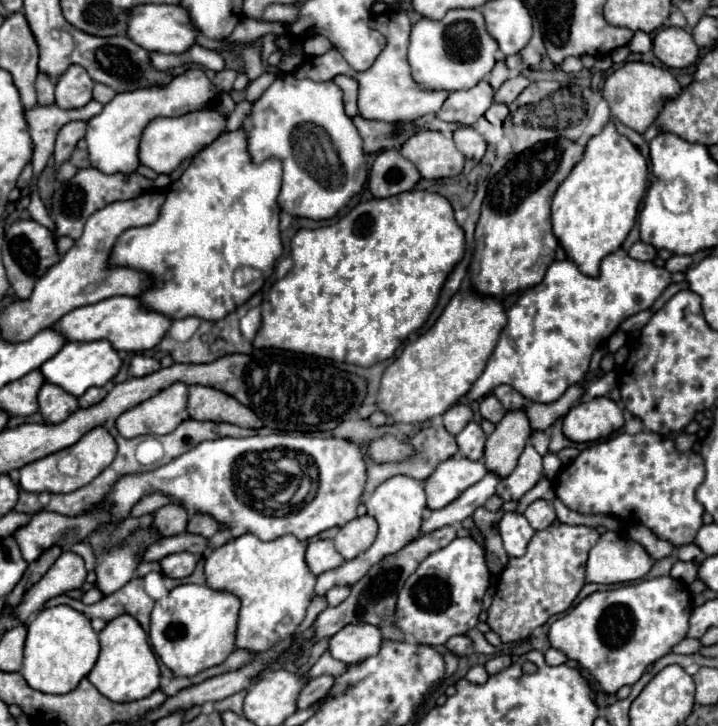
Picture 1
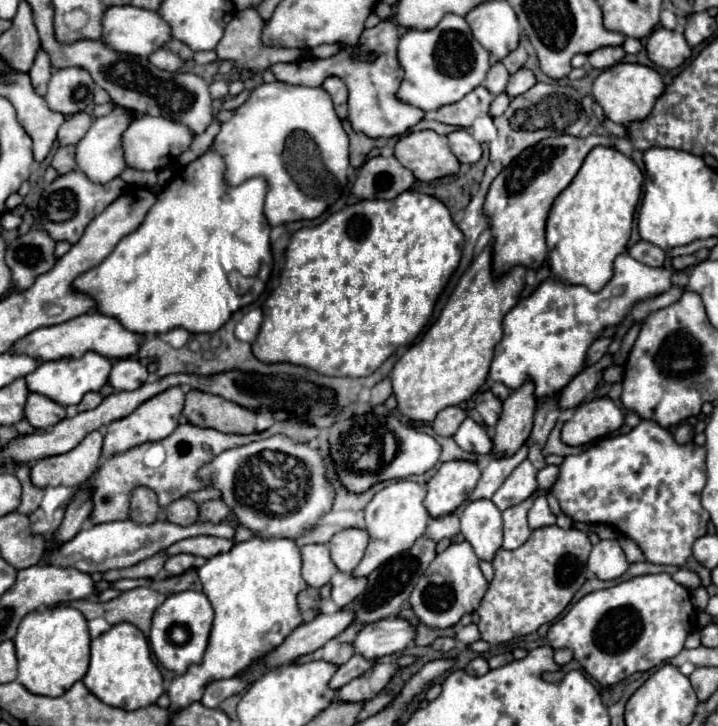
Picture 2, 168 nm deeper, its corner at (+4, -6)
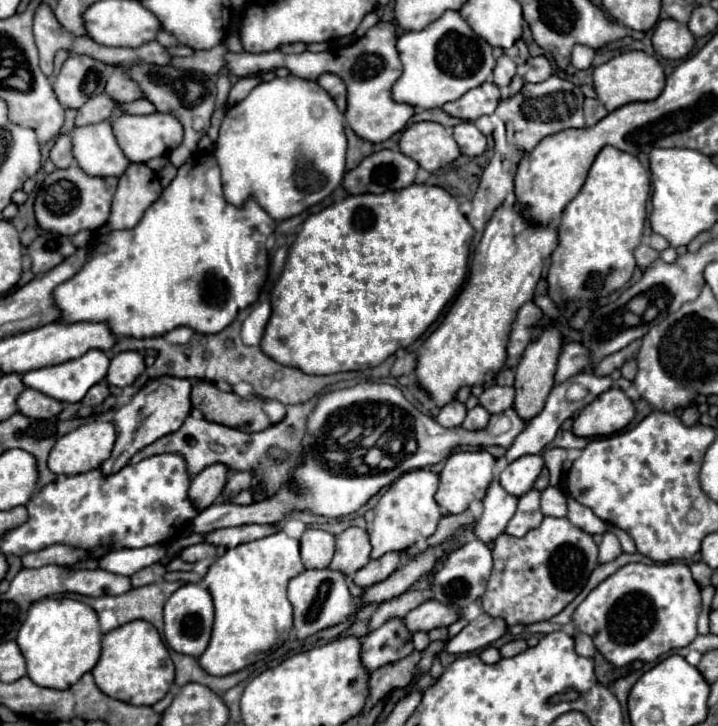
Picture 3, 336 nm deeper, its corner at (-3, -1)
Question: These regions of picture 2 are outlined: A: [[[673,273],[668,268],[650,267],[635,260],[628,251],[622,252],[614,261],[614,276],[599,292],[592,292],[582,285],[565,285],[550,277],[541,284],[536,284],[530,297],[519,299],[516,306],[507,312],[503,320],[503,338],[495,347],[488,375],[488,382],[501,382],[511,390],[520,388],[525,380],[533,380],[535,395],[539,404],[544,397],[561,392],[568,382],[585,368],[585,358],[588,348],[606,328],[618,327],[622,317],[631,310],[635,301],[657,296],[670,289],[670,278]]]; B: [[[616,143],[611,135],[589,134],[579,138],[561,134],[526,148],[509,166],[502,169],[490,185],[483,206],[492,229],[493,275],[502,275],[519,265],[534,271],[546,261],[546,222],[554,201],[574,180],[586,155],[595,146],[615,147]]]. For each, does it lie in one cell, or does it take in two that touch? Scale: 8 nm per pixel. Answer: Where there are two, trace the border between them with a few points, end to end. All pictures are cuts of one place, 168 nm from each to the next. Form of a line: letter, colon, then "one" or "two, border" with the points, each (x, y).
A: one
B: one

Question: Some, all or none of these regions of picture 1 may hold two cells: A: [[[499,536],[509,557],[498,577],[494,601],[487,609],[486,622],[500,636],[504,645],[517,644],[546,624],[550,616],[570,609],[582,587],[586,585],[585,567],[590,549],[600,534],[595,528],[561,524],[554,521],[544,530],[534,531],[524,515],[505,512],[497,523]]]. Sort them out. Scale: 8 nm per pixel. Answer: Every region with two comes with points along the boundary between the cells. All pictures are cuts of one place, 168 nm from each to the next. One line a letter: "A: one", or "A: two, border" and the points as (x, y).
A: two, border (535, 531), (531, 535), (525, 552), (521, 556), (509, 558)

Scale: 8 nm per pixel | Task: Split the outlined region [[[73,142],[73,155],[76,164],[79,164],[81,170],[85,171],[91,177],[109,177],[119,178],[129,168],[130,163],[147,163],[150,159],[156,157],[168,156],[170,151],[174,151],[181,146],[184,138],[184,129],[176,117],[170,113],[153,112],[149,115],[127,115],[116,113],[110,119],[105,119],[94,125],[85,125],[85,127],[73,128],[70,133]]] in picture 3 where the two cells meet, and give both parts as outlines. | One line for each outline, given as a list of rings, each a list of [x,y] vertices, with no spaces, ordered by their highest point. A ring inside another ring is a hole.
[[[153,112],[142,116],[116,113],[112,117],[112,124],[117,143],[130,163],[144,164],[150,159],[168,156],[170,151],[181,146],[184,138],[181,123],[170,113]]]
[[[112,118],[94,125],[73,128],[70,133],[76,164],[91,177],[119,178],[129,168],[129,159],[113,134]]]

